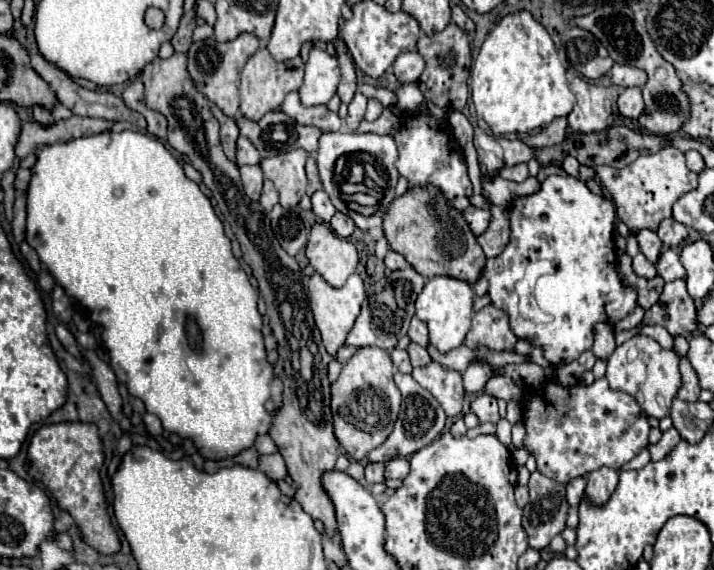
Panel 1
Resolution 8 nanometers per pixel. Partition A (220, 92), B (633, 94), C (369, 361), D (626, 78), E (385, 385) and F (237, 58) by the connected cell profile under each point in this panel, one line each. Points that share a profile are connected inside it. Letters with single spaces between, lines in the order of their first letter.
A F
B
C E
D

